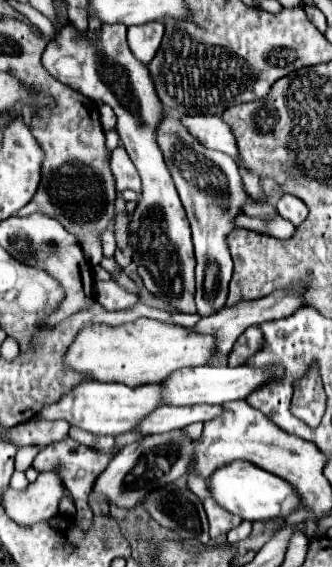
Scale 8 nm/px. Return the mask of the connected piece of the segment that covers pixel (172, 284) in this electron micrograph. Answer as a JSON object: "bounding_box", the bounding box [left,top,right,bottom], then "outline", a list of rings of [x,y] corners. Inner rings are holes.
{"bounding_box":[42,24,196,313],"outline":[[[102,24],[88,41],[88,31],[78,31],[74,25],[62,27],[62,37],[48,43],[42,65],[60,83],[74,87],[88,99],[100,99],[108,103],[116,117],[116,131],[120,141],[136,165],[142,179],[142,197],[130,217],[128,233],[130,245],[134,247],[134,263],[144,287],[166,301],[180,313],[196,313],[194,305],[194,247],[190,237],[190,225],[186,211],[176,193],[170,171],[164,163],[162,151],[156,143],[156,129],[162,121],[164,107],[154,91],[148,67],[138,61],[127,43],[127,26],[124,24]],[[74,57],[74,71],[60,69],[60,59]]]}

